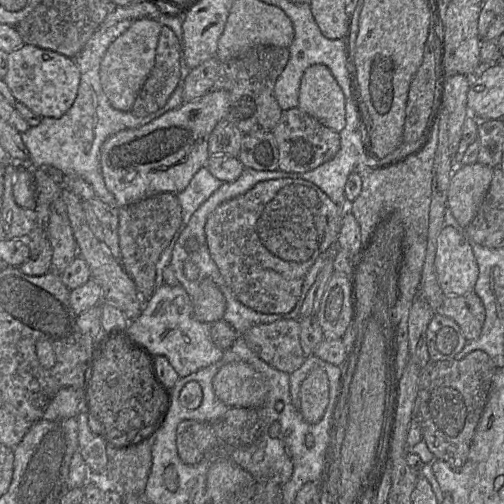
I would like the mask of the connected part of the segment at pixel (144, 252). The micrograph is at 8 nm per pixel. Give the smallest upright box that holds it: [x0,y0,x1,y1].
[119,193,182,301]

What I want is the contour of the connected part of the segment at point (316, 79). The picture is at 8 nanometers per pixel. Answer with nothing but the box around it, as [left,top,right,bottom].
[298,65,346,132]

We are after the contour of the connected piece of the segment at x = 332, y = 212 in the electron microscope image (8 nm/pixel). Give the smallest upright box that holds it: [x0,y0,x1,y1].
[205,178,347,314]

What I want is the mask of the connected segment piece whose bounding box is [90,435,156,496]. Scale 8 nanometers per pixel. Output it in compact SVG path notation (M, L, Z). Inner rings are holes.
M154 435L144 443L129 449L107 448L108 465L105 474L90 474L90 482L105 492L120 490L123 495L143 496L152 466Z

